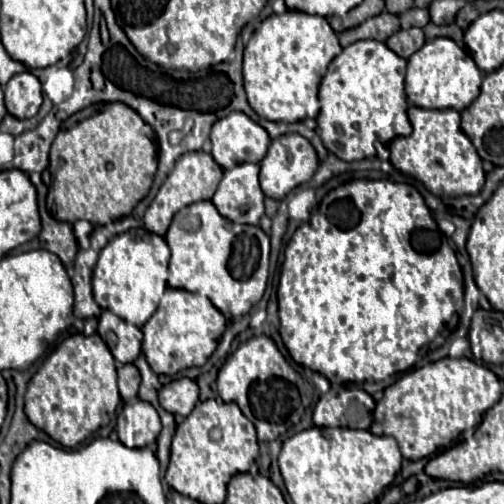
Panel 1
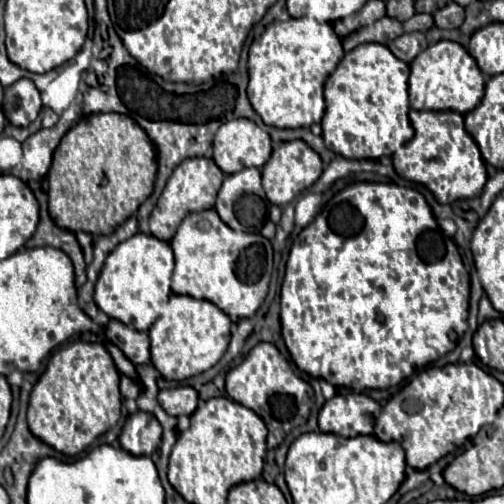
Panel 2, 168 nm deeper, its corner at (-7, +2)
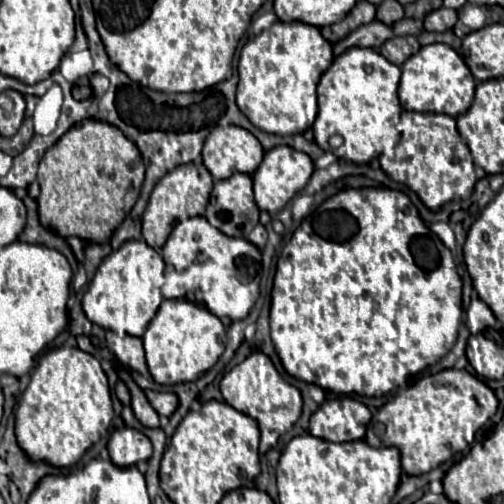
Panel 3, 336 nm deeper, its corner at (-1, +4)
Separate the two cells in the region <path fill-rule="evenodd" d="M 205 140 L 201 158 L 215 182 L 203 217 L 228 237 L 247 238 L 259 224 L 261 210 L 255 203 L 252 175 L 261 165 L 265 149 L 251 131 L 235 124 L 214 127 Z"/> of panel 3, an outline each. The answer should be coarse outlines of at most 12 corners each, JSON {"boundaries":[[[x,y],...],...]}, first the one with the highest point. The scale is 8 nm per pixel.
{"boundaries":[[[214,127],[201,158],[215,180],[254,174],[265,154],[251,131]],[[251,174],[215,180],[203,217],[228,237],[259,224]]]}

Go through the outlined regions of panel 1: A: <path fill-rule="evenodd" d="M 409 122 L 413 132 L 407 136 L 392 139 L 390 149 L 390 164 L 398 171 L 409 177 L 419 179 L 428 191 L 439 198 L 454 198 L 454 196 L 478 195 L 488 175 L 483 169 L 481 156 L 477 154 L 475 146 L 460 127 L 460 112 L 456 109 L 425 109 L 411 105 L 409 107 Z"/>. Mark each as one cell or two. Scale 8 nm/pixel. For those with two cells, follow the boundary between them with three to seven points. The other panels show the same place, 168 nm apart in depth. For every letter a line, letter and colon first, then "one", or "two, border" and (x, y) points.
A: one

